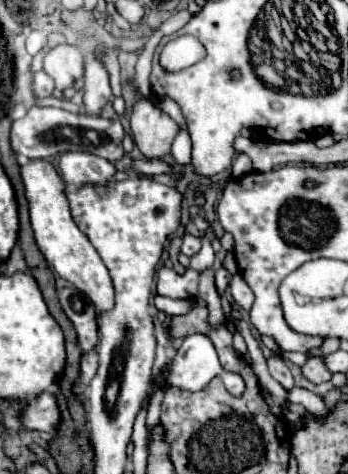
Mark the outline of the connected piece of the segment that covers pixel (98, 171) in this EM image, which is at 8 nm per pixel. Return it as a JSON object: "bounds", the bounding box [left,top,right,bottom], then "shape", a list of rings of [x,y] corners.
{"bounds":[60,151,116,185],"shape":[[[70,151],[60,155],[60,175],[68,185],[86,185],[86,183],[108,183],[116,173],[114,165],[94,153]]]}

